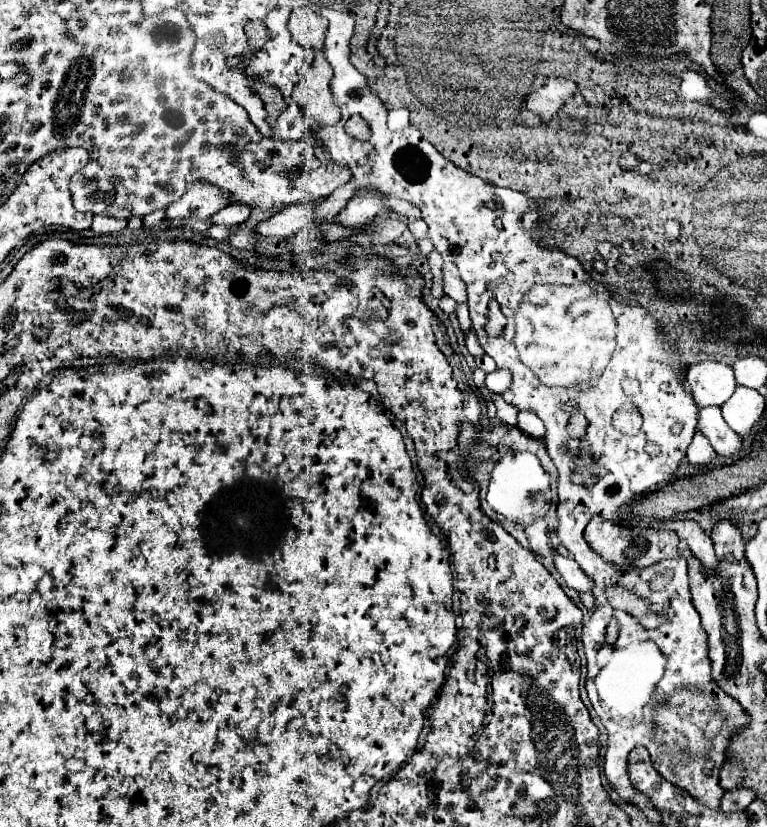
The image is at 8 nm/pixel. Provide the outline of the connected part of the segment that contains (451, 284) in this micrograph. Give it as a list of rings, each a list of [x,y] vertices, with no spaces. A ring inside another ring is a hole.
[[[444,263],[442,267],[442,277],[444,277],[444,291],[448,297],[452,297],[456,303],[466,303],[468,301],[468,293],[466,293],[466,285],[458,275],[458,269]]]

